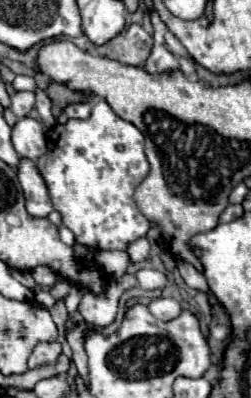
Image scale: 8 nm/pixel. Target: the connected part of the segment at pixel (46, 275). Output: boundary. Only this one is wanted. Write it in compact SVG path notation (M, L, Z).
M35 267L31 271L31 275L33 275L35 283L39 283L43 287L53 287L53 283L57 281L57 275L49 267Z

